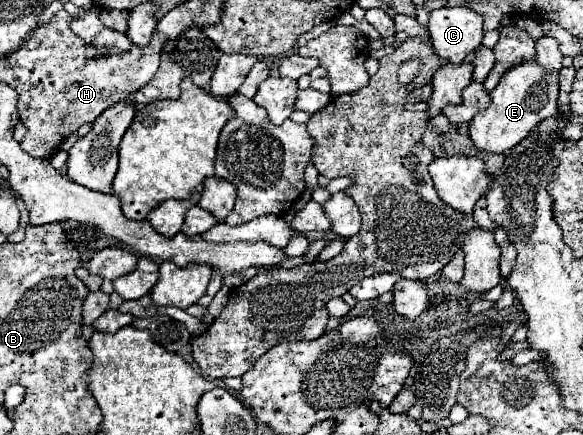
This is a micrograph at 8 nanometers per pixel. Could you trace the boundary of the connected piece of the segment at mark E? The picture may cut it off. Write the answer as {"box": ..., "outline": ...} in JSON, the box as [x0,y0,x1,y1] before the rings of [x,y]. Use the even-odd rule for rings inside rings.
{"box":[470,59,558,153],"outline":[[[534,59],[520,61],[512,69],[508,69],[496,89],[490,93],[490,107],[482,109],[470,123],[470,139],[480,151],[488,153],[506,153],[518,141],[522,141],[530,129],[550,117],[556,115],[556,99],[558,99],[558,71],[542,69]]]}

